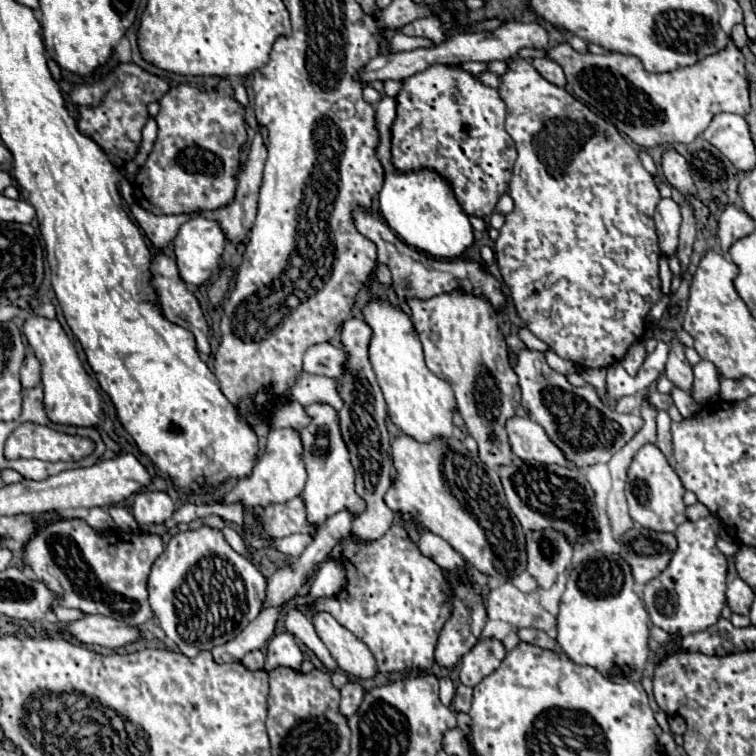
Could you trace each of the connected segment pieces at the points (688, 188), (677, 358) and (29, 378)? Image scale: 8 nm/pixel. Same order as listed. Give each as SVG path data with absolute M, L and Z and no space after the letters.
M666 148L662 152L662 174L666 182L674 188L678 188L684 196L690 196L694 192L692 178L690 178L690 168L686 158L676 152L674 148Z
M672 340L672 350L664 376L680 390L688 392L688 386L692 386L692 366L684 358L684 346L678 340Z
M32 352L26 354L26 360L24 360L22 370L20 370L20 382L24 388L40 386L40 362Z

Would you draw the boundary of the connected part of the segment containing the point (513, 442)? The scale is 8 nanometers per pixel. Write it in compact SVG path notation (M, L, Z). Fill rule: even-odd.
M512 416L510 420L506 420L506 432L514 456L522 460L538 460L544 464L568 466L568 462L564 462L562 450L556 450L556 446L548 442L548 436L544 434L544 428L540 424L528 418Z

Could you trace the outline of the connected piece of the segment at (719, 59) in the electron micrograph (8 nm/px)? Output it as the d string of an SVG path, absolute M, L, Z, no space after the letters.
M730 38L726 48L702 58L692 66L672 72L648 72L640 58L626 54L580 54L570 44L558 44L548 50L550 58L558 62L566 74L578 100L604 114L622 134L626 134L640 148L660 144L692 142L702 134L710 120L720 112L746 116L750 112L744 56Z

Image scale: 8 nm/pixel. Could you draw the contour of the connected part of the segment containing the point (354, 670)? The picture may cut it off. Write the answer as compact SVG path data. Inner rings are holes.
M312 610L312 624L340 670L356 678L376 676L376 660L372 658L368 646L364 646L352 632L340 626L332 614Z

